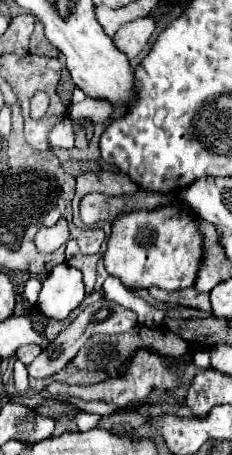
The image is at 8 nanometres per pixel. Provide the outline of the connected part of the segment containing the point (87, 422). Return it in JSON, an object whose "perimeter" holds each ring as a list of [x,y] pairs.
{"perimeter":[[[79,413],[75,417],[75,421],[77,421],[79,431],[89,431],[89,429],[97,429],[99,427],[101,417],[99,415],[91,415],[91,413]]]}

